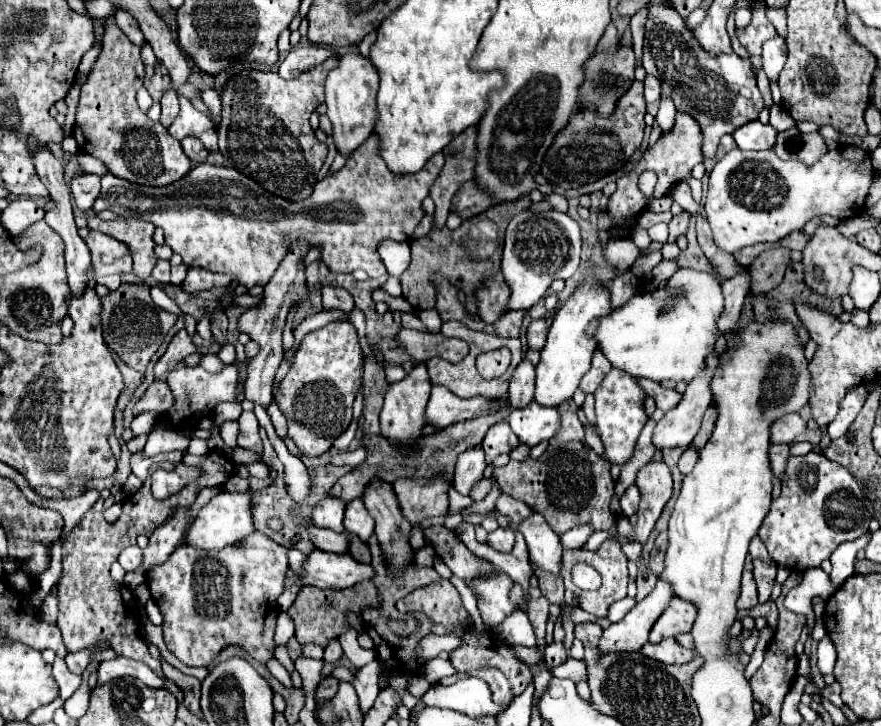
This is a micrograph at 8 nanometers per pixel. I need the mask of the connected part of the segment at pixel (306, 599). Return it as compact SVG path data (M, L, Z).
M370 580L360 582L360 584L346 588L346 590L320 590L316 586L304 586L302 590L298 592L294 604L288 610L288 616L294 620L294 626L296 626L294 636L300 644L312 642L312 644L318 644L324 648L330 638L338 638L342 634L344 626L348 626L348 622L344 618L346 610L360 612L364 606L376 606L378 604L378 592Z

